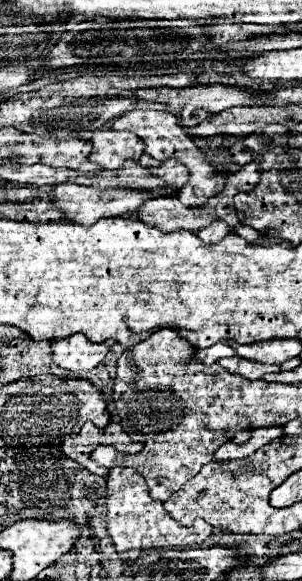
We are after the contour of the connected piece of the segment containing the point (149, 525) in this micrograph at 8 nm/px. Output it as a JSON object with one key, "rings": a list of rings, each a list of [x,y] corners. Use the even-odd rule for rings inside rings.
{"rings":[[[114,467],[108,475],[108,533],[118,553],[128,549],[160,549],[160,547],[192,547],[200,545],[212,527],[204,519],[196,519],[194,525],[178,525],[162,507],[162,501],[152,499],[148,485],[140,473],[130,467]]]}

